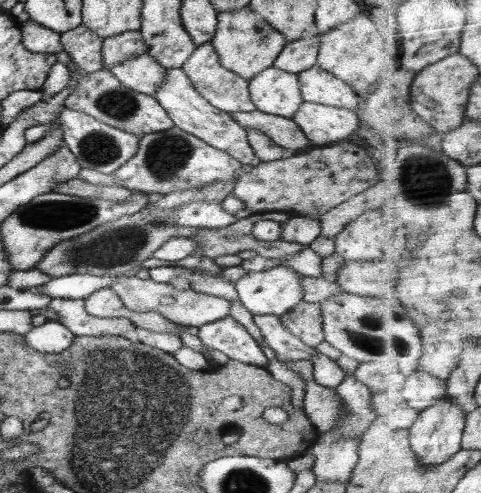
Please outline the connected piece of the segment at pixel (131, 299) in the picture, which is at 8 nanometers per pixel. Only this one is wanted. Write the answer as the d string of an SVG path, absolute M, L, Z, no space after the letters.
M123 276L114 284L109 286L119 299L123 306L132 310L132 312L159 312L164 318L174 322L178 326L204 326L210 322L226 318L231 314L231 301L226 298L218 298L210 294L204 294L195 290L178 290L170 283L157 283L152 279L142 279L136 276Z

